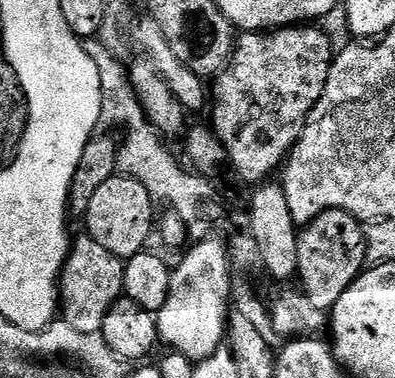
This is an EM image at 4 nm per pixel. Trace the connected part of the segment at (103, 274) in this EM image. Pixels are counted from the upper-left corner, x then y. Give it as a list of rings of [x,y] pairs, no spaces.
[[[85,233],[79,234],[70,245],[70,253],[62,266],[60,276],[60,319],[72,325],[77,332],[101,332],[104,317],[108,317],[108,309],[116,300],[124,295],[123,260],[118,259],[104,245],[100,245],[93,237]]]

